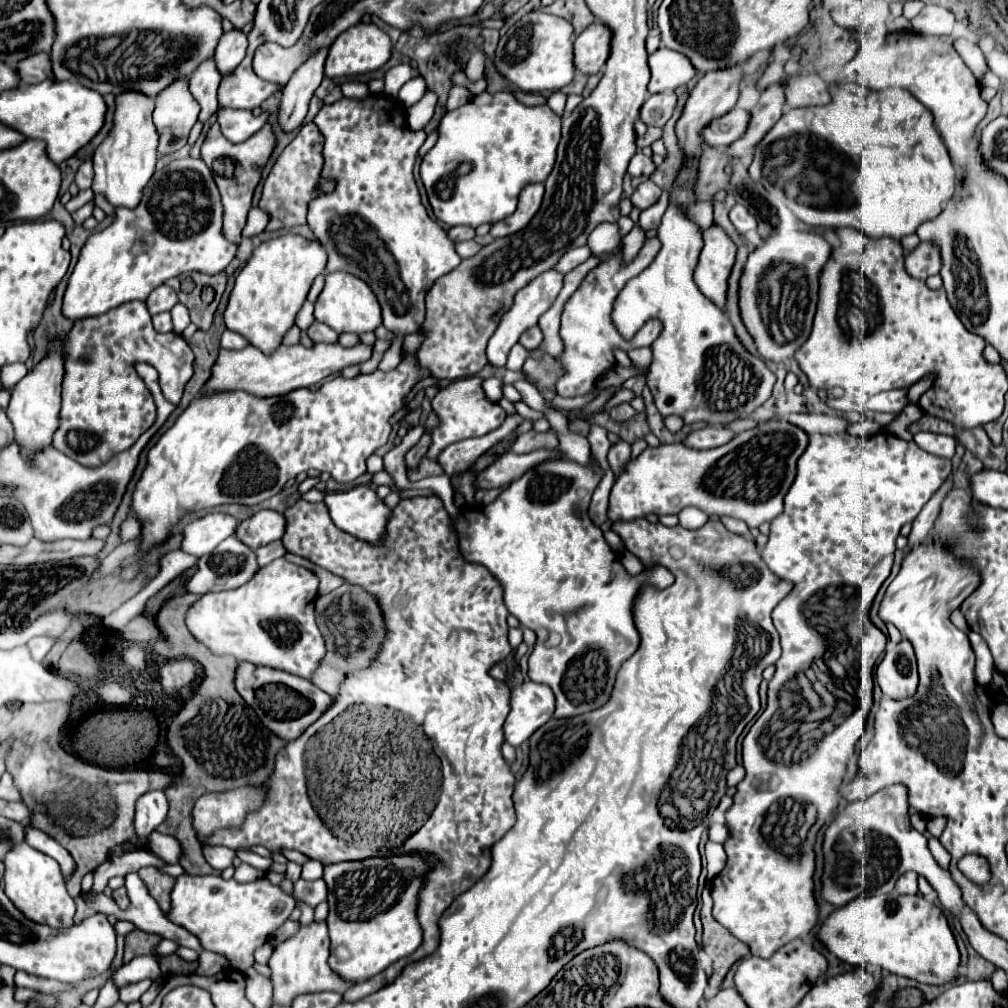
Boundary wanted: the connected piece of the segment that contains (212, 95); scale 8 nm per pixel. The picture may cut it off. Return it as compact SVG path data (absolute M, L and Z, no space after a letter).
M210 57L210 61L204 61L202 65L198 65L198 69L190 77L190 93L202 107L200 117L198 117L202 123L208 121L218 109L216 91L218 91L220 79L222 79L222 75L218 73L218 69L214 65L214 57Z

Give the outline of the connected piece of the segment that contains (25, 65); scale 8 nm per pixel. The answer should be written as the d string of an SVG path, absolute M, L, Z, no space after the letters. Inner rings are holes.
M34 53L34 57L26 57L26 61L18 61L16 69L18 69L18 79L22 81L22 85L54 79L50 71L50 57L46 53Z

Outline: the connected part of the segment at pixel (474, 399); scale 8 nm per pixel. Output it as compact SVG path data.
M468 377L468 379L452 381L446 387L440 387L440 391L431 401L432 409L439 417L440 427L429 433L432 445L426 454L428 459L436 461L438 455L448 445L462 441L462 439L470 439L470 437L482 437L482 435L494 431L496 427L500 427L500 423L504 421L504 411L498 403L492 403L486 399L480 383L482 383L480 377Z

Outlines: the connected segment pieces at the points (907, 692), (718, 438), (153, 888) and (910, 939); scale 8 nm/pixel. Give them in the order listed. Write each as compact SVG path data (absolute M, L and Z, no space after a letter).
M902 639L894 649L884 653L882 661L876 665L874 681L890 699L904 699L916 693L916 657L908 639Z
M706 425L704 429L692 431L692 433L688 435L688 439L684 441L684 445L692 447L692 449L712 449L712 447L726 445L734 435L736 435L736 433L730 431L730 429Z
M156 867L140 869L140 879L146 883L150 895L156 899L162 911L170 909L170 891L174 885L174 877L160 873Z
M888 893L858 897L832 911L820 925L816 937L834 957L850 965L866 967L870 963L928 985L944 985L958 975L960 953L946 915L938 905L928 903L920 895Z

